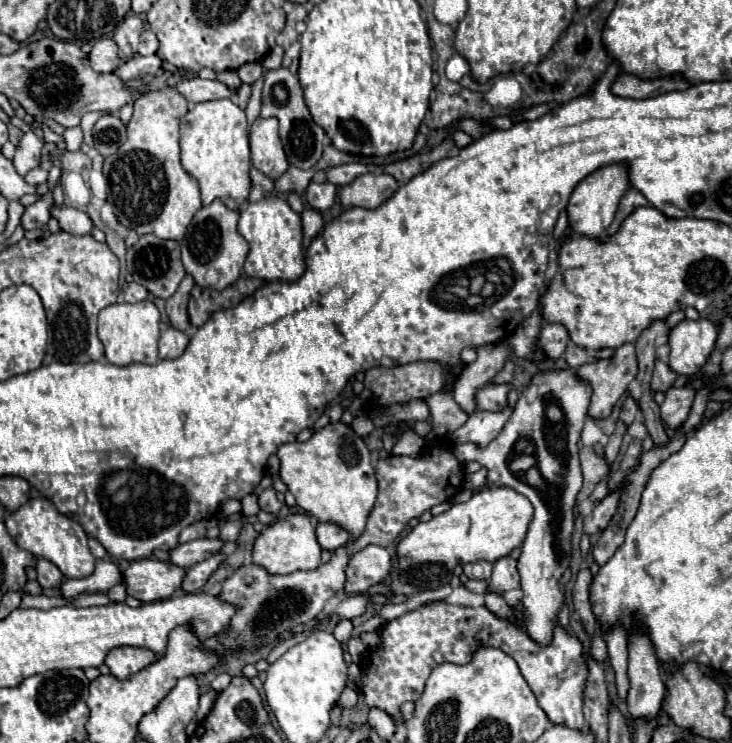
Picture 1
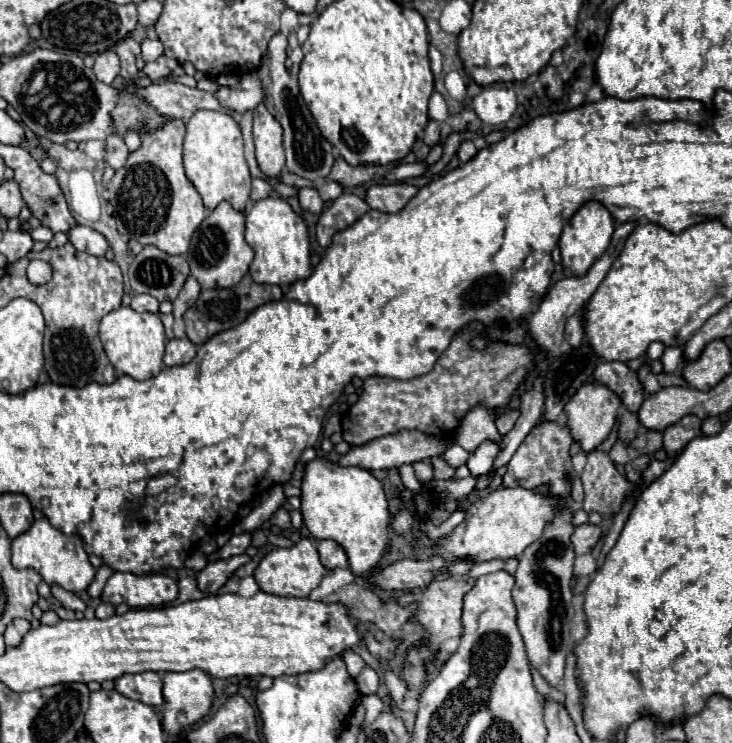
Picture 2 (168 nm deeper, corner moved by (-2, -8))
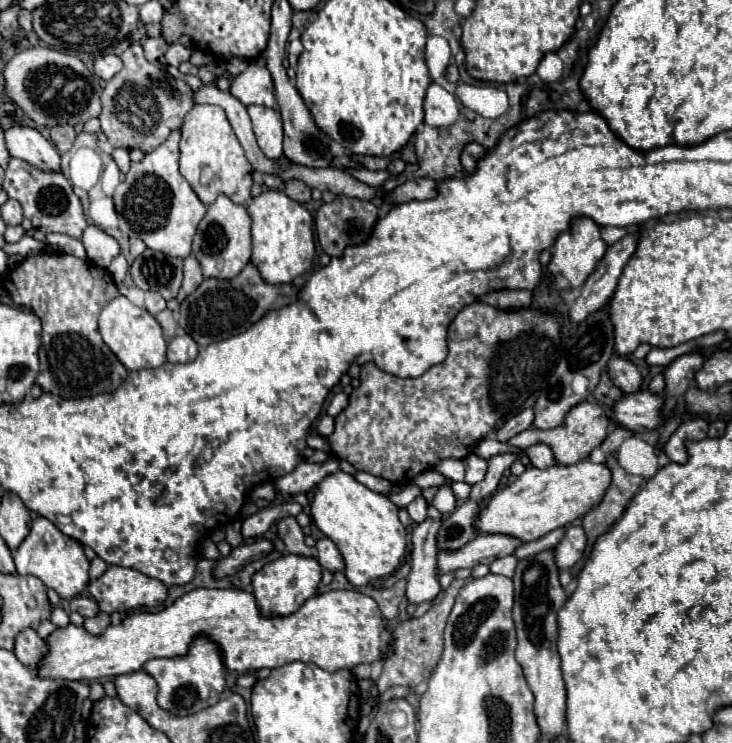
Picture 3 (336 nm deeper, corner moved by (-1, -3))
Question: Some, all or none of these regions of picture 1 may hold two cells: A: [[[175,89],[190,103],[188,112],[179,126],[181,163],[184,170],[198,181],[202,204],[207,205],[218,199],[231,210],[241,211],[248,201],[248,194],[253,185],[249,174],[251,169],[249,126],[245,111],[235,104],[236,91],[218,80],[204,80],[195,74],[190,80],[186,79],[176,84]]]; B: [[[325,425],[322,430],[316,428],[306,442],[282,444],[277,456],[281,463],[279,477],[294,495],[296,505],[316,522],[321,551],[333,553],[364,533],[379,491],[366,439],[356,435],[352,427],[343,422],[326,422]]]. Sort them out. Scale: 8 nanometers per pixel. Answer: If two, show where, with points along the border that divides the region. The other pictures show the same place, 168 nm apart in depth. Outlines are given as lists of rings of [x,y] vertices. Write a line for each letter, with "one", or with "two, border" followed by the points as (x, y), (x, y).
A: two, border (233, 99), (211, 99), (190, 105)
B: two, border (316, 523), (334, 523), (347, 531), (351, 538)

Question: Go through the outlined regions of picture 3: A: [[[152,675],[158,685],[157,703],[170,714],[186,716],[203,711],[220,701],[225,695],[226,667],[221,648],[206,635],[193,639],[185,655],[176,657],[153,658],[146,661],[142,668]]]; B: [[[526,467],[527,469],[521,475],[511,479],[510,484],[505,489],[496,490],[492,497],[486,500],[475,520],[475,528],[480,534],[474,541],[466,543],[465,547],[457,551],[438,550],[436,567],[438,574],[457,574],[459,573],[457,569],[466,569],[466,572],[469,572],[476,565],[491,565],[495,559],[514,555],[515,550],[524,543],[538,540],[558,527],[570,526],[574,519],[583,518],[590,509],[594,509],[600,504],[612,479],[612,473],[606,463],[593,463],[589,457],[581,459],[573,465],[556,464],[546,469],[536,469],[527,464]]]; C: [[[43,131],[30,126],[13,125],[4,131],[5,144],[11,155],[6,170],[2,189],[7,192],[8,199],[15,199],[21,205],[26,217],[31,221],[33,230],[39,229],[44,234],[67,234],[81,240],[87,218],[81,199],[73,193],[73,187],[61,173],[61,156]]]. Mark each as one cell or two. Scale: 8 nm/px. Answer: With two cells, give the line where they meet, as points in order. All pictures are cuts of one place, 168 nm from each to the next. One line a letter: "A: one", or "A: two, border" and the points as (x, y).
A: one
B: two, border (480, 533), (511, 534), (524, 542)
C: two, border (11, 157), (14, 156), (26, 160), (43, 171), (59, 172)

